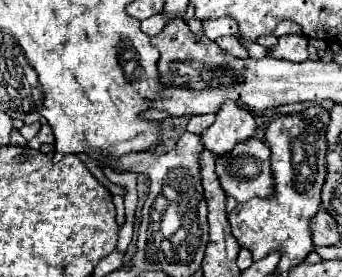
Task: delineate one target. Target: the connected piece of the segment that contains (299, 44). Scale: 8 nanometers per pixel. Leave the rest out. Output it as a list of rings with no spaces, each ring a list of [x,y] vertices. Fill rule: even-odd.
[[[300,34],[280,36],[278,44],[268,48],[268,56],[284,58],[290,62],[304,62],[304,60],[308,60],[308,38],[304,38]]]

